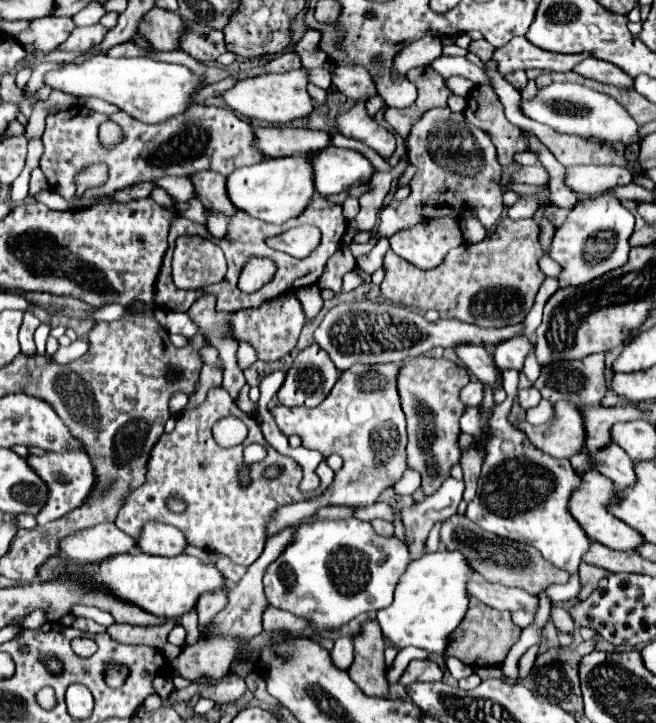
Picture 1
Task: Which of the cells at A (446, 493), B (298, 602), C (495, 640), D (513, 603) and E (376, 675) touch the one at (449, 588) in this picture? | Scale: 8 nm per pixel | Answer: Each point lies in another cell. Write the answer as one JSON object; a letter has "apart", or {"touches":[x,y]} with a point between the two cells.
{"A":{"touches":[418,558]},"B":{"touches":[394,590]},"C":{"touches":[456,657]},"D":{"touches":[466,584]},"E":{"touches":[379,626]}}

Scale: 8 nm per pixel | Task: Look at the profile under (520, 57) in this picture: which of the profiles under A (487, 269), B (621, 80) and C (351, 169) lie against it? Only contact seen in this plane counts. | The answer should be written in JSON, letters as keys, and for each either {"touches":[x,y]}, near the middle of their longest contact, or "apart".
{"A":"apart","B":{"touches":[579,62]},"C":"apart"}

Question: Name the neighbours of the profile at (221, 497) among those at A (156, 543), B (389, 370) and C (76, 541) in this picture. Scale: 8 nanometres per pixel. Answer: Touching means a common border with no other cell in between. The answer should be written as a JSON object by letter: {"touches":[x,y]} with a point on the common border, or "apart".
{"A":{"touches":[167,524]},"B":{"touches":[295,502]},"C":{"touches":[123,531]}}

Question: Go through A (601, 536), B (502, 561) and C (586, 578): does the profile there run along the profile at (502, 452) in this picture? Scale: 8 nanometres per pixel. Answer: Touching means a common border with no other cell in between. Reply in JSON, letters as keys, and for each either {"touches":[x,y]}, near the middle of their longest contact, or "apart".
{"A":{"touches":[571,514]},"B":{"touches":[524,543]},"C":{"touches":[579,580]}}

